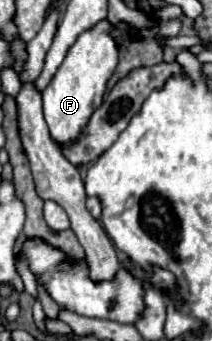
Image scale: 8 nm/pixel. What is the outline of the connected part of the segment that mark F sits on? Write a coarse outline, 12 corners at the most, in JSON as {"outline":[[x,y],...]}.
{"outline":[[105,20],[79,34],[43,90],[45,122],[75,142],[119,62]]}

